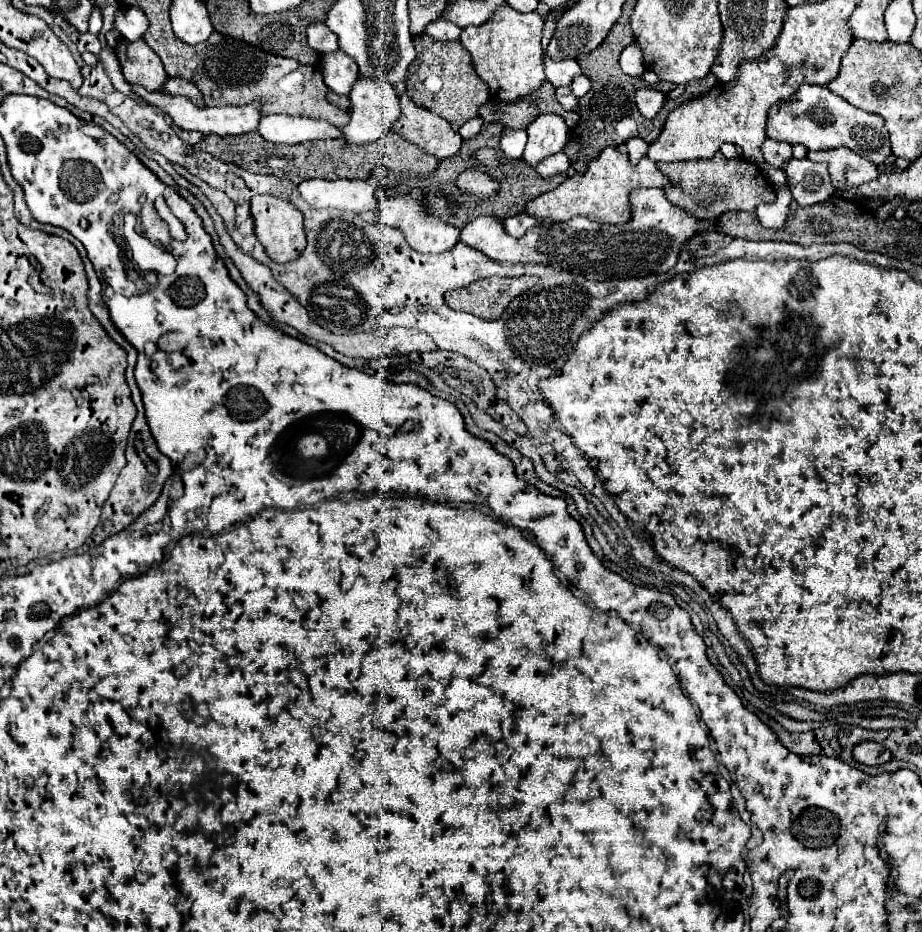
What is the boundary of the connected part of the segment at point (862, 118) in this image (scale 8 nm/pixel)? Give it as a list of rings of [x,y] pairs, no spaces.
[[[801,85],[787,103],[783,103],[781,107],[773,105],[767,119],[767,137],[775,141],[787,141],[791,145],[801,143],[811,151],[849,147],[875,165],[883,165],[885,159],[891,155],[889,133],[883,125],[883,117],[853,107],[843,97],[831,93],[827,87],[821,85]]]

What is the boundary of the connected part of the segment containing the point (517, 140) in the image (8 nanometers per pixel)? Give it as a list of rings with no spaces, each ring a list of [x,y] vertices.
[[[513,129],[513,133],[507,133],[507,157],[509,159],[519,159],[525,151],[527,143],[527,133]]]

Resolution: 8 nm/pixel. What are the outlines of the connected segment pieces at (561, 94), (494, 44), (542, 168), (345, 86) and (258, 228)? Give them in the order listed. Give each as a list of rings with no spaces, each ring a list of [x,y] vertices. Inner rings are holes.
[[[557,87],[557,101],[559,101],[567,111],[577,111],[577,97],[573,95],[571,87]]]
[[[505,3],[481,27],[465,27],[459,41],[471,53],[473,67],[489,85],[491,97],[515,101],[535,91],[535,84],[540,83],[540,76],[544,74],[542,31],[543,17],[537,11],[519,13]]]
[[[559,152],[541,161],[541,165],[537,165],[535,171],[537,171],[541,177],[553,177],[553,175],[557,175],[557,173],[565,173],[567,167],[569,167],[567,155]]]
[[[343,51],[323,55],[325,85],[339,95],[347,95],[355,83],[355,61]]]
[[[257,195],[251,199],[251,215],[255,221],[255,235],[275,263],[287,263],[301,255],[307,243],[303,231],[303,213],[291,201],[273,195]]]

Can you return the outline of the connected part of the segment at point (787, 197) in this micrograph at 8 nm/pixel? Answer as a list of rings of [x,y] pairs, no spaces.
[[[783,187],[777,191],[777,201],[771,205],[759,205],[757,207],[757,219],[765,229],[783,229],[785,221],[787,221],[787,213],[789,213],[789,205],[791,205],[791,193],[789,187]]]

